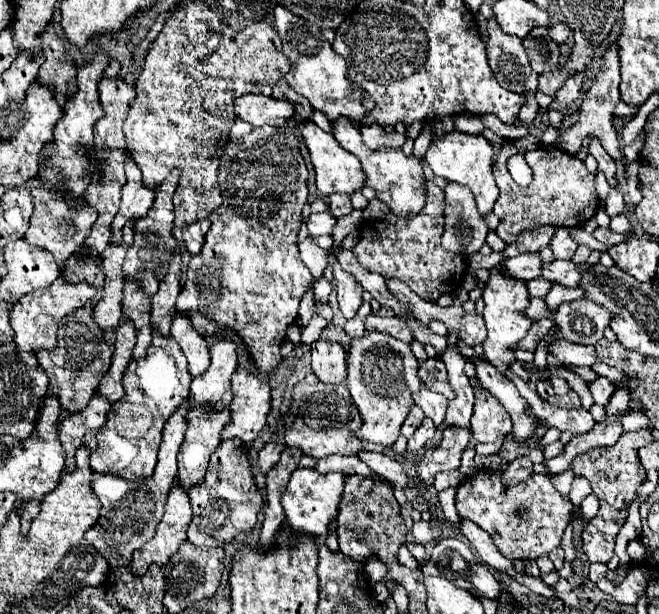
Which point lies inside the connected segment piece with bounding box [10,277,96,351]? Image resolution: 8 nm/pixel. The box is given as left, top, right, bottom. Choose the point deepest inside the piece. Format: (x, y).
(35, 318)

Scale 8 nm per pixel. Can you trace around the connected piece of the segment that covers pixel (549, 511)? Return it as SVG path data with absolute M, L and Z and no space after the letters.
M480 469L476 475L466 477L458 489L456 489L456 509L460 513L460 517L470 519L472 523L476 523L478 527L482 527L486 533L490 533L490 537L494 539L496 547L500 549L500 553L504 553L504 557L508 559L538 559L546 553L550 553L552 549L556 549L560 545L562 533L570 521L570 513L572 513L572 503L568 499L564 499L550 483L550 475L530 475L528 481L520 481L516 485L504 485L502 477L498 471L494 469Z

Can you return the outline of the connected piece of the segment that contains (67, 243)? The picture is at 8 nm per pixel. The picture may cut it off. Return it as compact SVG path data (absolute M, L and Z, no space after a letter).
M32 185L30 193L32 193L32 199L34 199L34 215L30 219L30 227L28 227L24 239L28 243L34 243L34 245L50 251L54 255L60 271L64 271L68 257L80 245L84 245L84 237L90 235L90 229L92 229L98 213L90 205L78 205L78 207L68 205L58 189L50 189L46 185Z

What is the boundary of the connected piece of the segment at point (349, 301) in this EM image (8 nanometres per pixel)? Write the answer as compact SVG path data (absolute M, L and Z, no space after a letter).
M328 255L328 263L334 269L334 281L336 281L336 291L338 291L340 311L342 311L342 315L346 319L352 319L358 313L360 305L362 305L362 287L360 287L360 283L350 273L346 273L340 267L336 257Z

